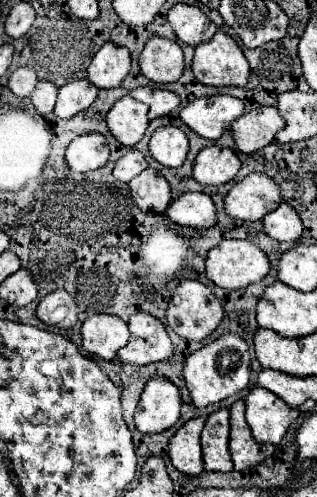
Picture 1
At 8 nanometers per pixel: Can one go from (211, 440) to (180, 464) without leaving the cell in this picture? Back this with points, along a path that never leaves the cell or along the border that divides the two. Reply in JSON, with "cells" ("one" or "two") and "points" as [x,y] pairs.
{"cells":"two","points":[[205,471],[202,458],[202,447],[200,446],[200,438],[202,430],[204,429],[206,423],[207,416]]}

